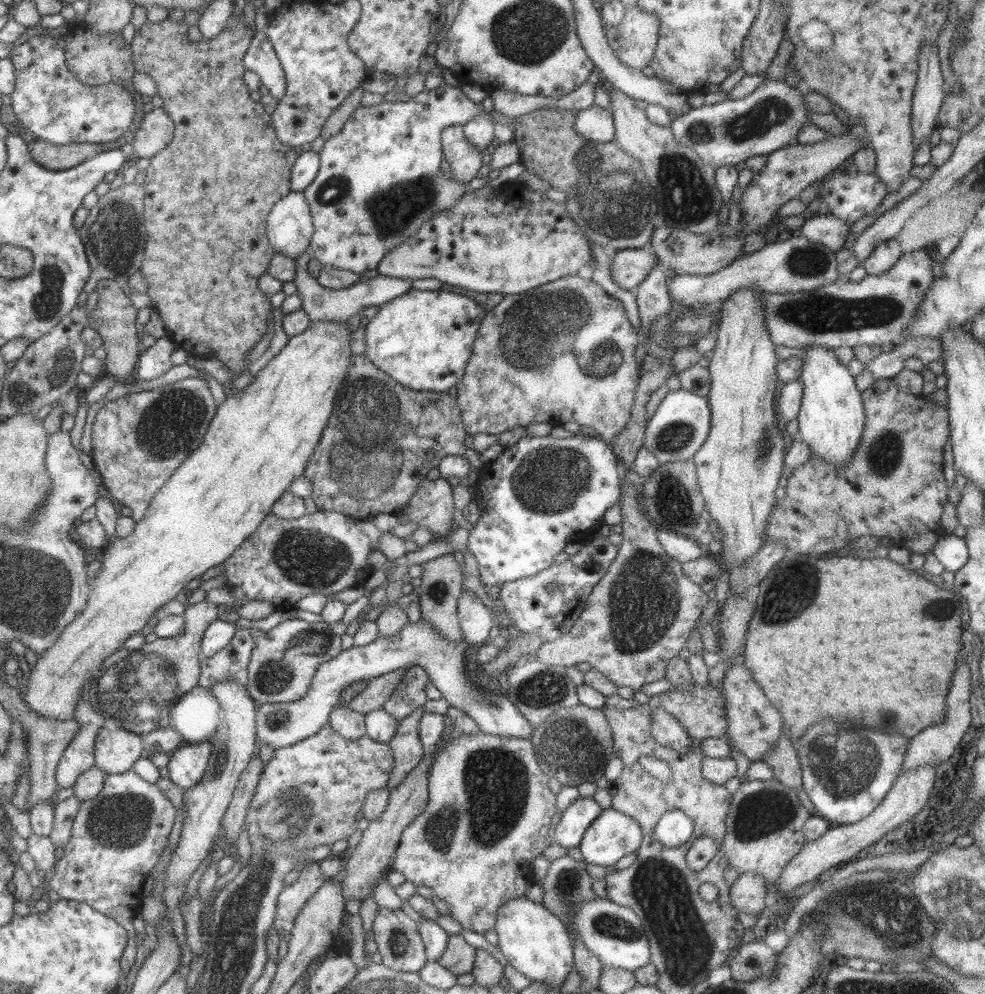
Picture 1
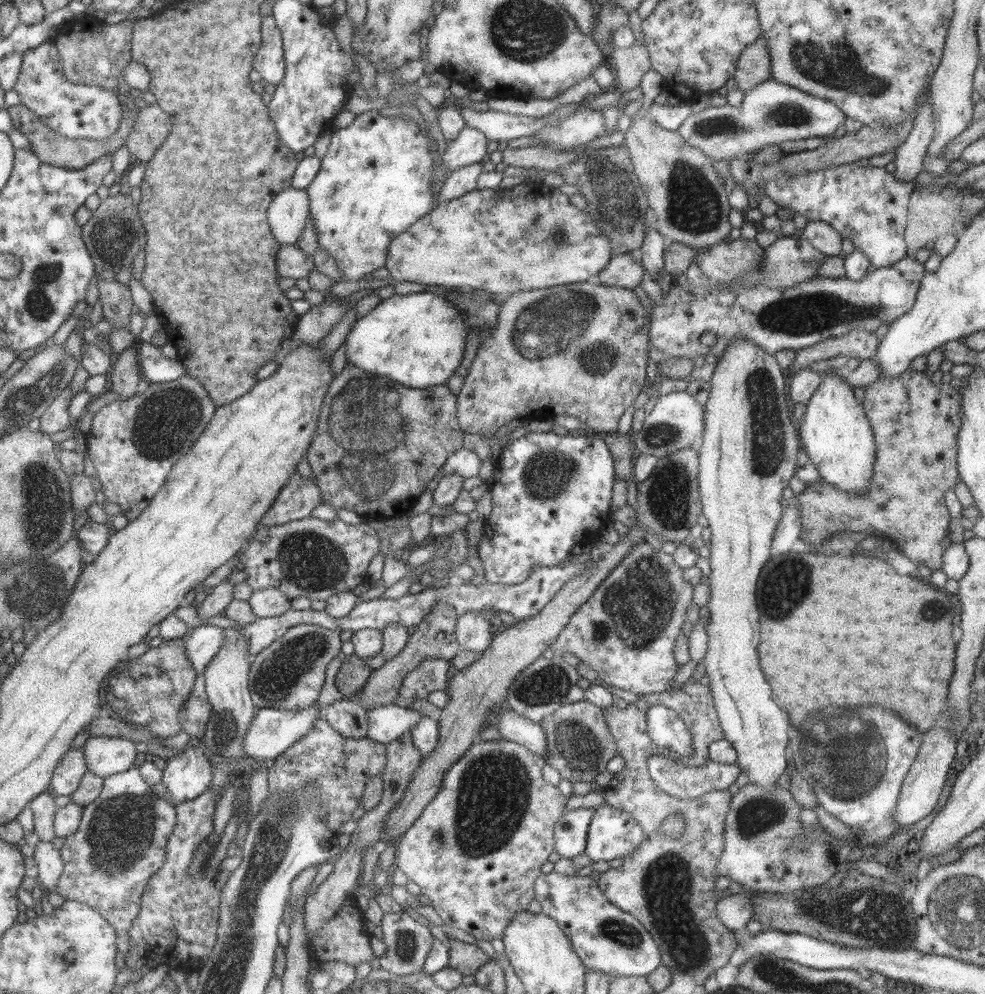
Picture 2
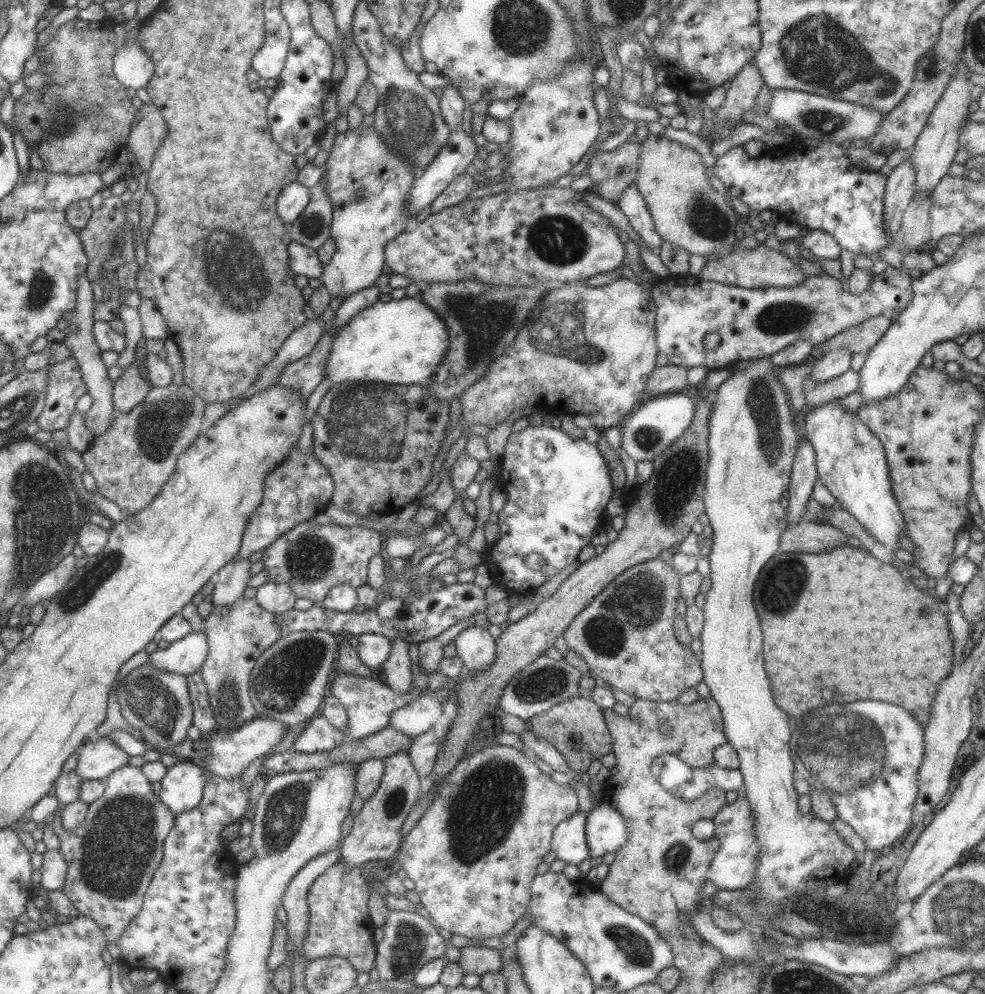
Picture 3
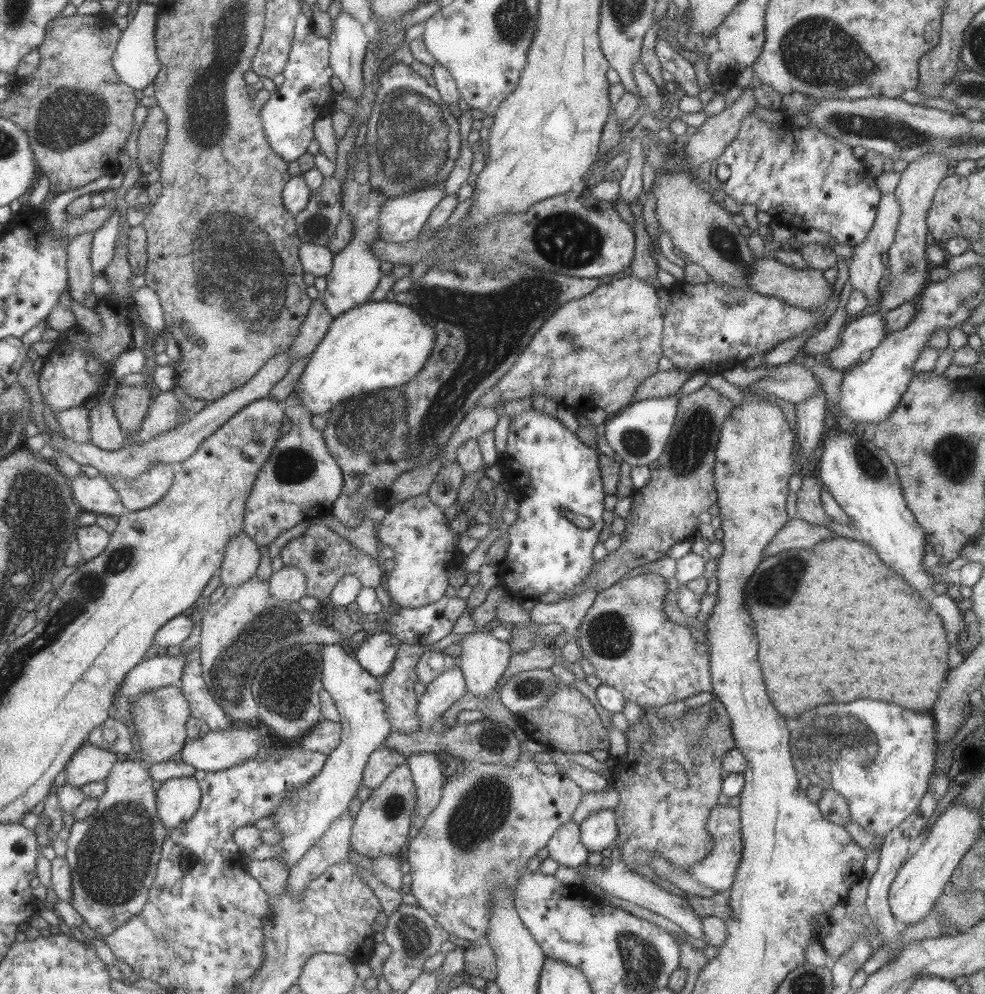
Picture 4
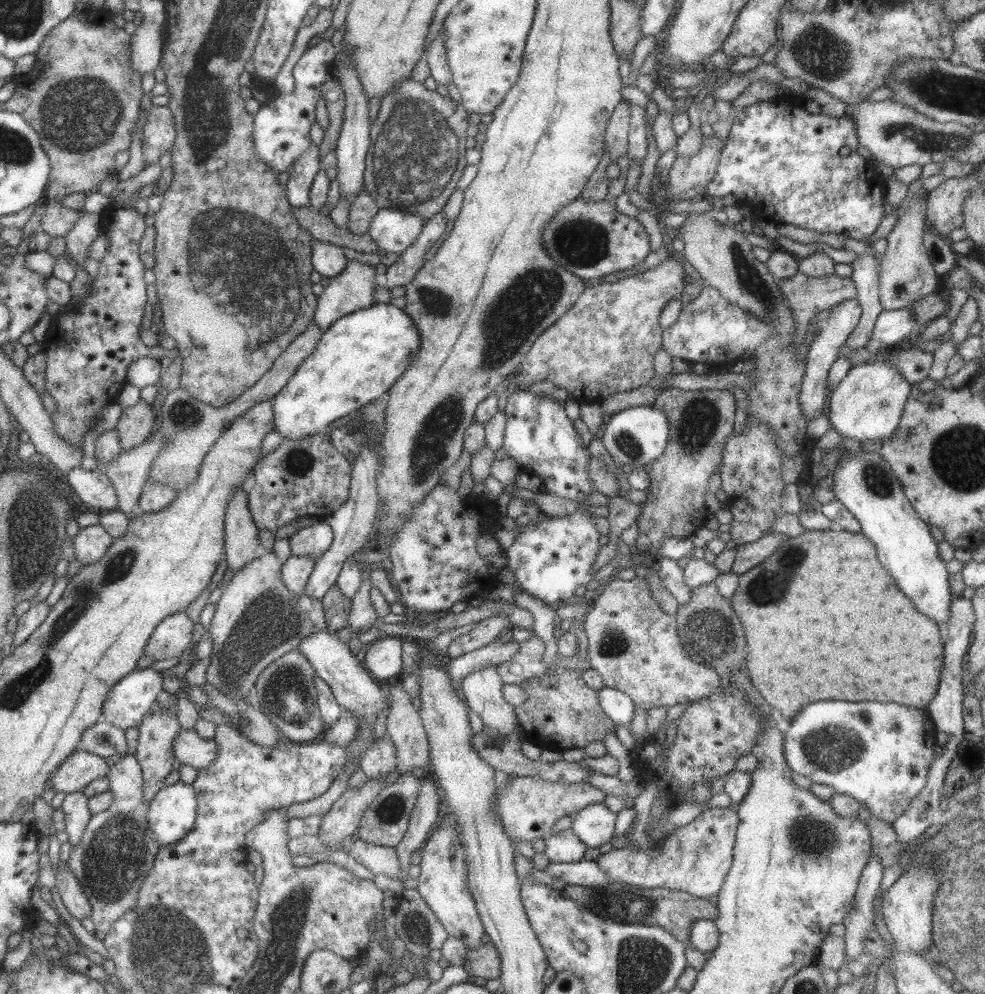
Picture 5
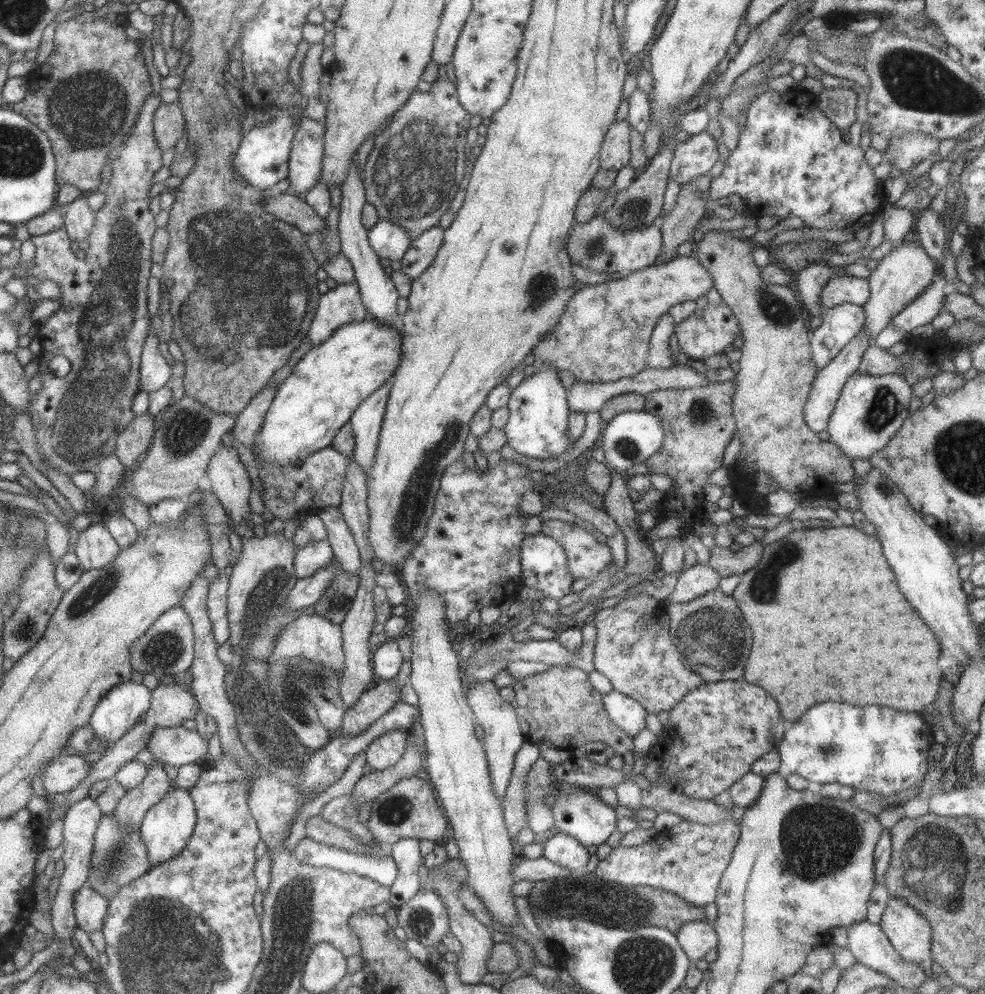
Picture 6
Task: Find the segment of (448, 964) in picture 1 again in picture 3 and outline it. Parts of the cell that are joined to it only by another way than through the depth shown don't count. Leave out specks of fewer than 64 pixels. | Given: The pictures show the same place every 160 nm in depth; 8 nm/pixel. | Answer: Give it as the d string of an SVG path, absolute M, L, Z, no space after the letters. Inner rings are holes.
M475 945L459 948L459 960L456 963L464 975L470 973L481 976L485 972L502 971L501 955L497 950Z

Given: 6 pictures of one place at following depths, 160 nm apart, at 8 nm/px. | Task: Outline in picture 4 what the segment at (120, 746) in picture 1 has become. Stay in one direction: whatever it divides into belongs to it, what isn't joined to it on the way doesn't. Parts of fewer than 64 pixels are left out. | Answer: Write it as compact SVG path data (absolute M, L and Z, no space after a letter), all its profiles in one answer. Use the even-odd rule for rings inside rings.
M85 742L71 755L64 768L65 783L80 787L91 782L105 781L117 761L116 753Z

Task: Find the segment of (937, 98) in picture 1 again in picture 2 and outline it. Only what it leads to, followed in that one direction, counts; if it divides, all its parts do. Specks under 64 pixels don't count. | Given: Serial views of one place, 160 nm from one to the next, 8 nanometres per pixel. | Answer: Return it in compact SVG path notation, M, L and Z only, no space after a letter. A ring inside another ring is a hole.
M927 97L925 104L921 104L916 110L904 141L895 150L893 176L898 181L913 181L924 170L921 161L926 156L928 144L932 141L933 123L931 100Z

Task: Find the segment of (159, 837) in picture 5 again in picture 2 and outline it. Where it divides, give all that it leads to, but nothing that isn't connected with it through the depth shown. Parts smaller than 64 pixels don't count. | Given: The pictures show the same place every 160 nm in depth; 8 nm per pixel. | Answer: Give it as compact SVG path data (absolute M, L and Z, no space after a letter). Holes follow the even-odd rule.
M193 746L166 759L160 781L177 803L203 794L211 780L212 765L201 747Z

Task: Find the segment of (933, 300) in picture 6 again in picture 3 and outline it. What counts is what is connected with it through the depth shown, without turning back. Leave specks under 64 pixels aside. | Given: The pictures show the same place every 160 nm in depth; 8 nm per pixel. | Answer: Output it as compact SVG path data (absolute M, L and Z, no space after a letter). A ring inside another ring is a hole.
M833 348L826 355L813 357L808 378L812 382L831 380L849 369L851 353L846 348Z

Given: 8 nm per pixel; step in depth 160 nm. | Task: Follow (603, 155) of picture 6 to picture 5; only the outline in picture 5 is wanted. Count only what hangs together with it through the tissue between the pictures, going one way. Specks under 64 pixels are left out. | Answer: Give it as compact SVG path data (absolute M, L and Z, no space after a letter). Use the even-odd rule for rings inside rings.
M622 100L613 109L607 121L604 148L609 153L612 162L626 154L630 112L630 104Z

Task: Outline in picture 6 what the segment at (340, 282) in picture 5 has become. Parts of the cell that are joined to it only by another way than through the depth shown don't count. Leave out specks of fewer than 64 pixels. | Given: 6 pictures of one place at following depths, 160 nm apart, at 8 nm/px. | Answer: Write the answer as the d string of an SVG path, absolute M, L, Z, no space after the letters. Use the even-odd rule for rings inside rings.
M355 280L337 284L321 294L306 338L312 346L323 342L342 324L363 320L367 316Z

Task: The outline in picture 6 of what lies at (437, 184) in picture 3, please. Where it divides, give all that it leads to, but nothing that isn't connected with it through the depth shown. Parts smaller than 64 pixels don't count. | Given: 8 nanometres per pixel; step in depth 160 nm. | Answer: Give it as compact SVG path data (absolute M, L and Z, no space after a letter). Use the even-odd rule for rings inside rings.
M378 219L372 228L367 229L367 239L373 252L380 258L399 260L410 243L403 228L387 219Z

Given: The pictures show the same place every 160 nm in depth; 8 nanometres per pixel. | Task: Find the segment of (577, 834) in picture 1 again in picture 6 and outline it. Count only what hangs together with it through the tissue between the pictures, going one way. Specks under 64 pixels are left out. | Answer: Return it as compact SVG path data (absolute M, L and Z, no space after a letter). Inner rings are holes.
M558 831L544 842L542 856L552 863L564 866L570 872L581 873L589 854L587 847L567 833Z

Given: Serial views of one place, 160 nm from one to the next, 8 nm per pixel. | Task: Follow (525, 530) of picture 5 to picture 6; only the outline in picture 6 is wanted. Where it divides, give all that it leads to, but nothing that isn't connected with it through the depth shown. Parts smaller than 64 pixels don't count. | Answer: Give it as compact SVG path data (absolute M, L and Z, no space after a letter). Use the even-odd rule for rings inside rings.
M541 532L526 535L522 538L519 554L521 579L523 579L524 586L533 588L533 590L541 590L543 596L551 598L551 600L559 600L565 594L570 593L569 588L571 588L573 580L569 570L567 570L566 552L559 541L553 540L550 536Z

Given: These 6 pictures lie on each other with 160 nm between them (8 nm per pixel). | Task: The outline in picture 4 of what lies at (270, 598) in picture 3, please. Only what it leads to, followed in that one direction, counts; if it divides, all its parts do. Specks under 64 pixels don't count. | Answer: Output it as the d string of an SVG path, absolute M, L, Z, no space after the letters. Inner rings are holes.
M282 567L278 572L272 573L268 580L270 597L275 600L297 602L305 596L305 575L295 567Z

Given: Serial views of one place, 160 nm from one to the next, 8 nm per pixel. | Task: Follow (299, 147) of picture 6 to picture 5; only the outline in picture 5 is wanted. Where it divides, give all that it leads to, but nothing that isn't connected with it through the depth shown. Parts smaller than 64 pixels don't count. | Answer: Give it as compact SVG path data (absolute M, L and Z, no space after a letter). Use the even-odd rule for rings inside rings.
M310 143L310 147L291 166L288 181L283 186L287 202L293 207L310 206L308 192L319 170L318 147Z

